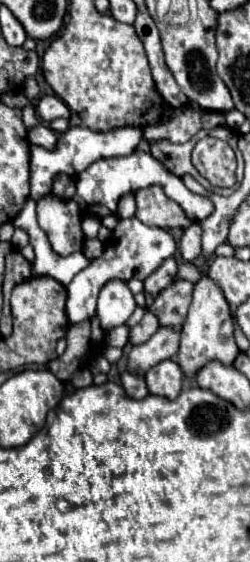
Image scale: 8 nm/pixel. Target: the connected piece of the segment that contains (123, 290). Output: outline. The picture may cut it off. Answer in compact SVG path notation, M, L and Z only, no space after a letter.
M110 280L104 284L98 296L98 310L96 316L100 320L100 326L104 332L122 326L130 314L134 312L136 302L134 294L122 280Z

